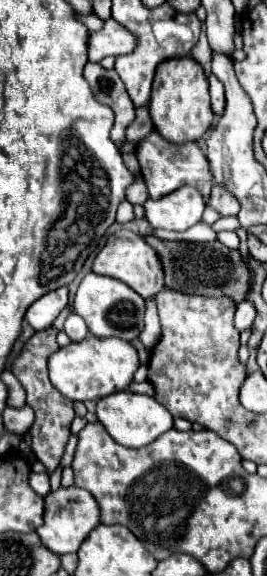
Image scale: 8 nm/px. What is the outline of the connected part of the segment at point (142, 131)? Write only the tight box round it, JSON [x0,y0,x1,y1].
[126,107,154,149]

